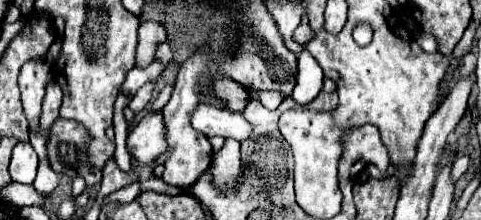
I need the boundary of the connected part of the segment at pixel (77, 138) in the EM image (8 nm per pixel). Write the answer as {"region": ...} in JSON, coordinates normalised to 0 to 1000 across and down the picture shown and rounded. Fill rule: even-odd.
{"region":[[[121,541],[104,586],[96,677],[116,786],[146,805],[166,795],[183,850],[195,850],[212,814],[212,768],[195,768],[179,732],[179,641],[187,641],[187,614],[175,568],[146,541]]]}

